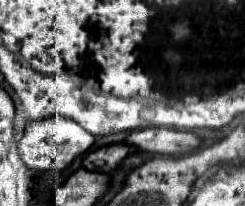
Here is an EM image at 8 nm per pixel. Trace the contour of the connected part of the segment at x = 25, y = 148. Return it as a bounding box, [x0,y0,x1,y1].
[19,116,95,170]

